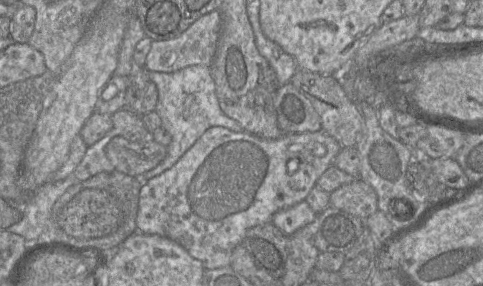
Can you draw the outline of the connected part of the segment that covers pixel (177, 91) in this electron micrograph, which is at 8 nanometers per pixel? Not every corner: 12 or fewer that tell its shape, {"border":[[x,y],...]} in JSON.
{"border":[[210,67],[149,71],[172,140],[148,181],[209,128],[243,131],[221,110]]}

